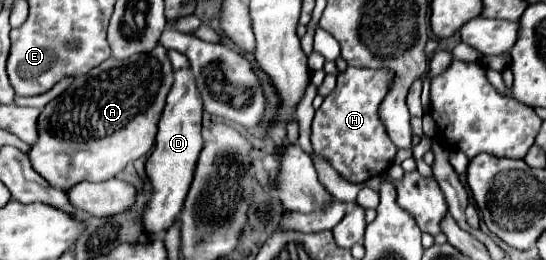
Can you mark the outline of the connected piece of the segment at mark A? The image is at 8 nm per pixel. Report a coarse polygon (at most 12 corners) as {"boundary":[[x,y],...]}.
{"boundary":[[163,46],[109,58],[43,108],[33,168],[65,192],[151,150]]}

